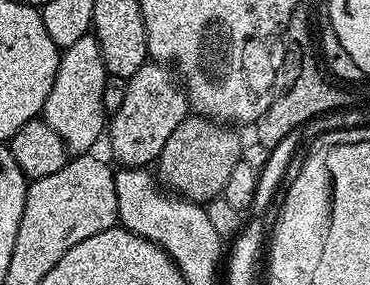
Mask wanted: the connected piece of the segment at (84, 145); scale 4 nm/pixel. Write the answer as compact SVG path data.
M90 34L79 38L79 42L74 42L72 46L61 52L61 61L57 67L55 74L55 82L51 86L51 94L47 94L47 102L43 119L47 122L47 126L51 126L51 130L55 130L55 134L59 134L59 138L63 141L66 149L73 154L85 154L90 151L89 148L97 139L102 139L103 133L107 128L107 113L103 106L103 86L107 79L107 73L103 66L103 58L101 51L97 45L96 36Z

